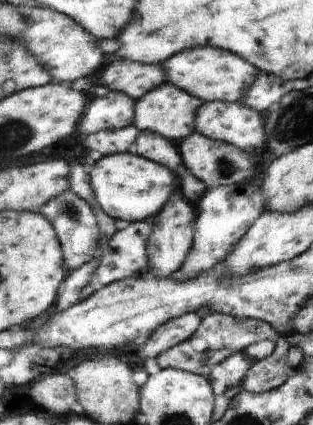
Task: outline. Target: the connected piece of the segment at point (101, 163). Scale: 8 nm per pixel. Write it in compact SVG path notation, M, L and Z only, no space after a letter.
M130 152L102 156L90 172L94 199L102 211L121 224L154 220L178 187L178 178L163 164Z

